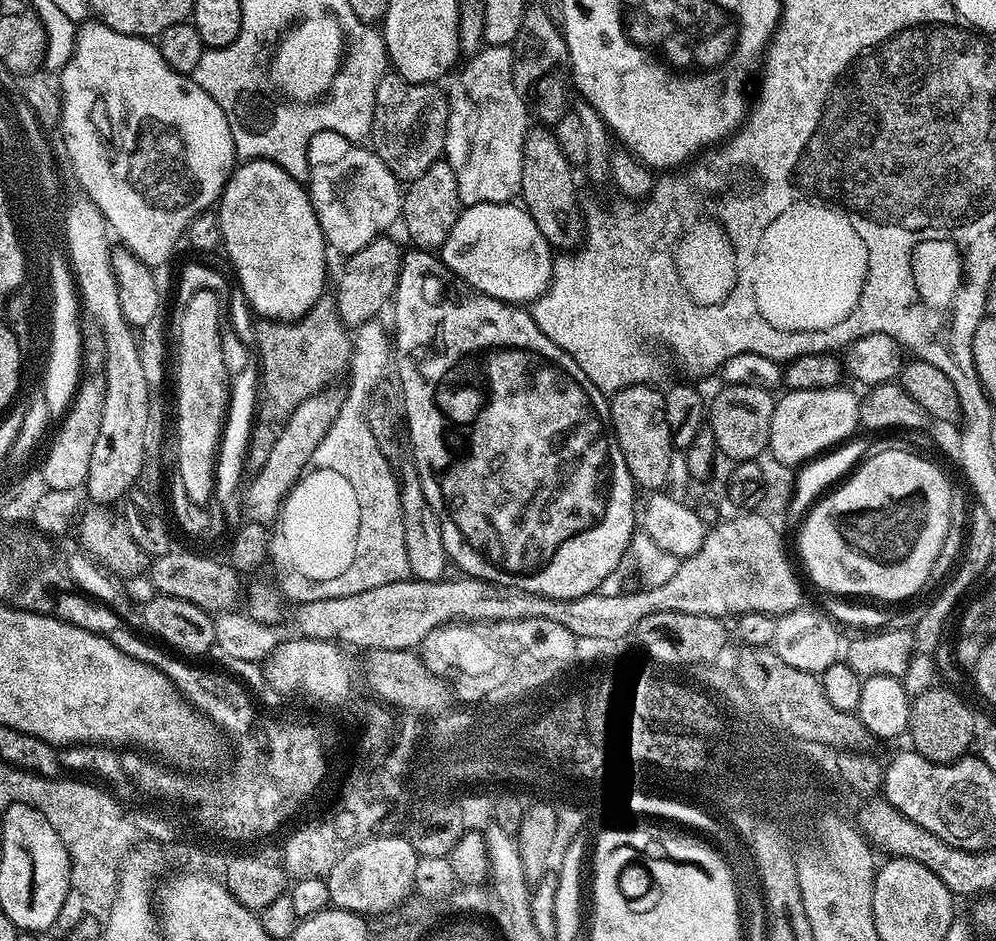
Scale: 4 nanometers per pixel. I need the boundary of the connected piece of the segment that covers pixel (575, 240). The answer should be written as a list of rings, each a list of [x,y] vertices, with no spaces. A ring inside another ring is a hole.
[[[548,126],[529,127],[524,139],[520,196],[538,230],[542,230],[548,243],[556,250],[575,249],[581,243],[586,227],[585,217],[582,212],[580,216],[580,208],[576,205],[576,184],[572,181],[572,172],[573,165],[569,164],[566,154],[562,154],[555,131]]]

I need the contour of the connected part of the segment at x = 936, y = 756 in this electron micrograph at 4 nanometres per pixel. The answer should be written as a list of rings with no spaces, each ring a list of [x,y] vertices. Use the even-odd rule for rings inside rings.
[[[933,686],[912,700],[907,735],[912,736],[911,747],[915,752],[931,760],[933,764],[950,764],[965,755],[971,749],[968,748],[971,744],[973,747],[978,736],[976,716],[958,693]]]

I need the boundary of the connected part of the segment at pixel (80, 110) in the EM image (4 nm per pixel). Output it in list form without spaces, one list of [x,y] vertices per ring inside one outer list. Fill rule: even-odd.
[[[84,22],[79,25],[76,32],[76,45],[72,48],[72,57],[64,64],[60,72],[60,132],[64,135],[64,148],[68,151],[68,160],[72,163],[72,172],[76,175],[78,183],[84,187],[83,195],[98,206],[98,210],[104,215],[104,222],[109,229],[120,239],[119,243],[128,249],[142,263],[149,268],[159,269],[159,264],[164,264],[172,256],[176,243],[185,239],[188,223],[198,213],[211,209],[224,192],[226,182],[232,176],[238,164],[238,157],[234,150],[234,138],[230,134],[230,122],[226,122],[226,114],[222,114],[222,106],[210,98],[202,86],[188,74],[180,80],[176,78],[176,72],[162,58],[159,47],[151,39],[142,36],[122,34],[118,30],[110,30],[110,26],[99,22]],[[158,112],[162,120],[172,120],[174,116],[186,114],[186,124],[204,124],[204,160],[200,160],[198,146],[196,156],[190,154],[190,166],[192,172],[202,180],[204,178],[204,198],[194,198],[190,204],[182,204],[170,214],[154,214],[148,206],[144,206],[138,200],[132,200],[130,190],[126,186],[126,168],[124,168],[124,150],[130,138],[136,132],[136,126],[140,124],[140,118],[150,116]]]

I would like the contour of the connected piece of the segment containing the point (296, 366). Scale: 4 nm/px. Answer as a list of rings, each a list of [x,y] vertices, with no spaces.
[[[321,298],[305,316],[291,322],[260,318],[255,321],[258,361],[258,407],[248,440],[247,463],[253,469],[261,468],[270,454],[270,446],[282,434],[285,422],[306,398],[310,398],[335,376],[344,376],[352,363],[352,342],[349,329],[340,321],[333,301]]]

